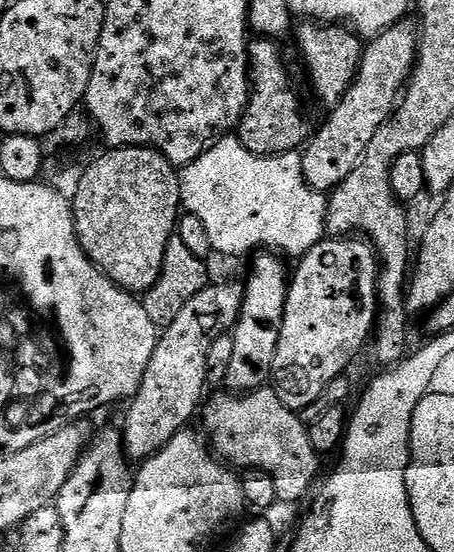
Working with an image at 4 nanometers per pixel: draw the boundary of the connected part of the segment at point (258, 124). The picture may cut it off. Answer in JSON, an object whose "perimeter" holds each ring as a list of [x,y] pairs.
{"perimeter":[[[253,40],[249,43],[249,107],[245,109],[241,125],[235,131],[243,148],[264,158],[292,150],[300,151],[311,134],[311,129],[301,115],[301,102],[293,91],[289,70],[285,67],[281,50],[277,46],[280,45],[273,40]]]}

